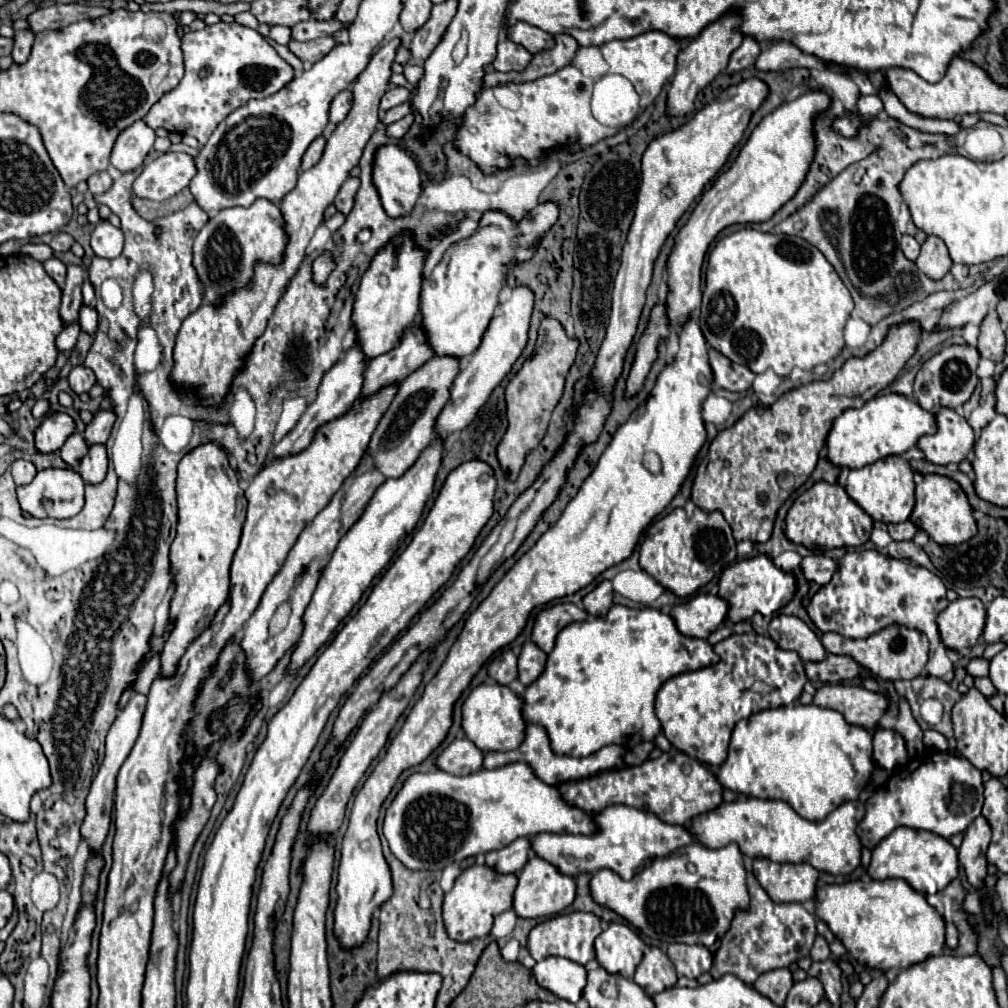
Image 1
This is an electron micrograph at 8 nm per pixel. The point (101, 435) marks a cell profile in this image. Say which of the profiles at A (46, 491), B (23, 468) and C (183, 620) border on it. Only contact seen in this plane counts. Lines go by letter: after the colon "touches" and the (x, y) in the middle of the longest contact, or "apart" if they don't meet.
A: apart
B: apart
C: apart

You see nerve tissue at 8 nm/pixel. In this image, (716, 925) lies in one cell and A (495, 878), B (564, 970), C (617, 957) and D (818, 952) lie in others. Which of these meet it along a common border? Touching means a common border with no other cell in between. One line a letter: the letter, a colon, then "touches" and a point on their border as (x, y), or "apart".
A: apart
B: apart
C: touches (632, 927)
D: apart

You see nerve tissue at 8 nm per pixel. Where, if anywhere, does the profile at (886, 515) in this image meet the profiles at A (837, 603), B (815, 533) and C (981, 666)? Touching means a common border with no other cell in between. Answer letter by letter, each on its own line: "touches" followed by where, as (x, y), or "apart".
A: apart
B: touches (857, 504)
C: apart

